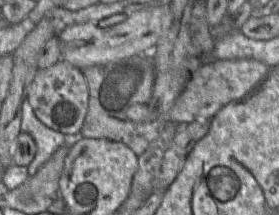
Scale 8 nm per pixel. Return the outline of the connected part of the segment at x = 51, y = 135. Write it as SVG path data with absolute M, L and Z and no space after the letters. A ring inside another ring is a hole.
M28 100L22 104L21 131L29 133L35 140L37 152L28 165L29 176L33 176L62 145L68 143L68 136L47 127L35 115Z

